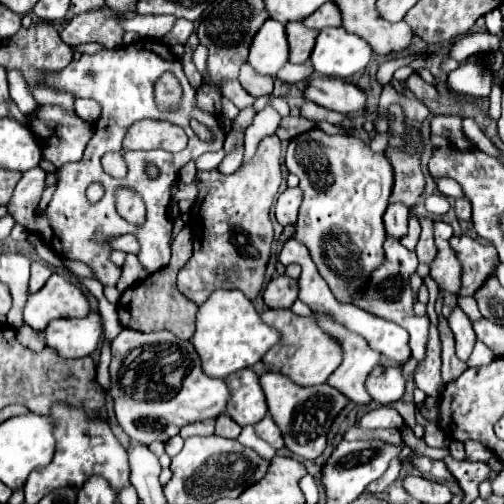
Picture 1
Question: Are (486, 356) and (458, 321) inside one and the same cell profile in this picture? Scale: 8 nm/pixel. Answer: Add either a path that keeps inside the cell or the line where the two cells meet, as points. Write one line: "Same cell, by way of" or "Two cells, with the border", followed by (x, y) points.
Two cells, with the border (466, 361), (469, 359), (469, 356), (471, 355), (473, 348), (475, 347), (475, 342), (478, 339)

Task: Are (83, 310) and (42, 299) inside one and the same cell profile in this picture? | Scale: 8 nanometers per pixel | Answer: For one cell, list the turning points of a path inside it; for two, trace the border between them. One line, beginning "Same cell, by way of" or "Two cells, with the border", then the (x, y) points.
Same cell, by way of (64, 308)

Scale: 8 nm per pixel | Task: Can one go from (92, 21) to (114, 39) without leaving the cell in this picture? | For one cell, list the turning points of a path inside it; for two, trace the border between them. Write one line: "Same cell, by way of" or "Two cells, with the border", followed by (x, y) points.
Same cell, by way of (109, 36)

